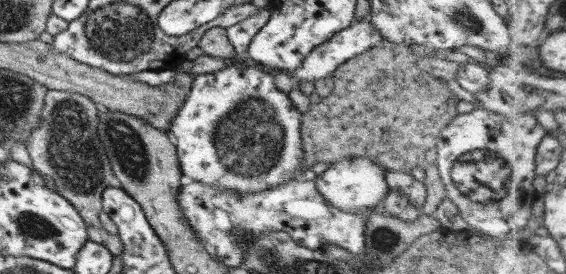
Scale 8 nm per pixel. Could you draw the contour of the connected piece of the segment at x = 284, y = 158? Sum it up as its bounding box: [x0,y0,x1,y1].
[167,61,305,197]

